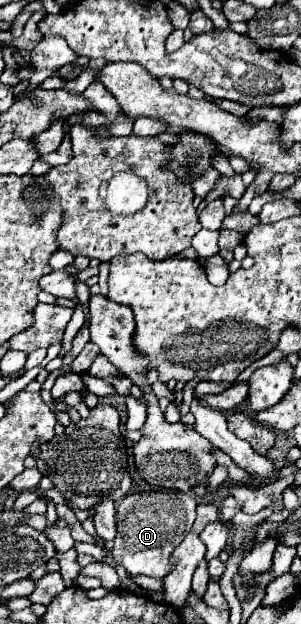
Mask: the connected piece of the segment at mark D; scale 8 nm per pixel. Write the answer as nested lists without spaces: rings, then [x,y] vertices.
[[[140,491],[126,495],[116,511],[118,535],[114,539],[112,557],[130,575],[146,575],[164,579],[172,569],[170,553],[190,533],[196,519],[196,497],[180,491]]]

